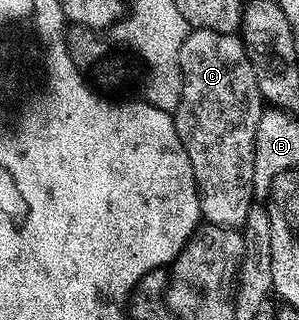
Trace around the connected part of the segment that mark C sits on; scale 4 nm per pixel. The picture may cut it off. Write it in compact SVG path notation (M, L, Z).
M203 28L190 31L184 46L180 46L180 70L182 97L180 106L172 115L180 142L184 142L184 150L188 150L188 162L192 162L202 220L221 228L241 229L248 218L248 210L256 203L252 174L256 162L256 132L264 111L260 86L256 82L256 70L252 70L246 47L237 35Z

